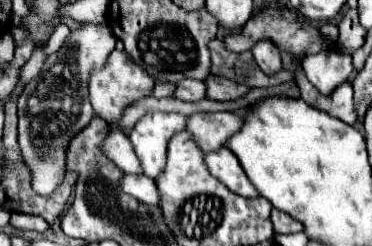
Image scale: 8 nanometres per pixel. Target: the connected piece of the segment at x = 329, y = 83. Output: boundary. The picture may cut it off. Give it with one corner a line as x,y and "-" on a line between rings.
320,52
306,56
300,64
312,86
316,86
320,94
330,96
352,74
350,56
346,56
346,68
342,68
342,62
344,62
344,54
340,52

